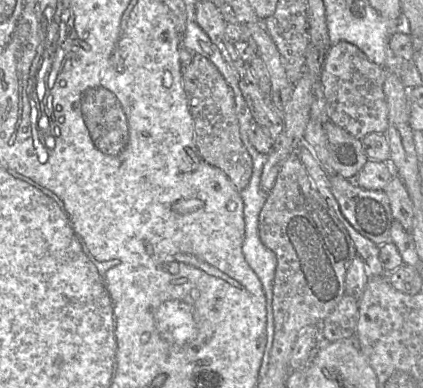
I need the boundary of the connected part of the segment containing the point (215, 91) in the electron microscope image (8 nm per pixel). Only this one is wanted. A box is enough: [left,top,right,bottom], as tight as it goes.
[181,54,252,192]

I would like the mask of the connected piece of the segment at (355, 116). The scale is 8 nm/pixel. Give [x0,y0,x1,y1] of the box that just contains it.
[321,41,388,140]

